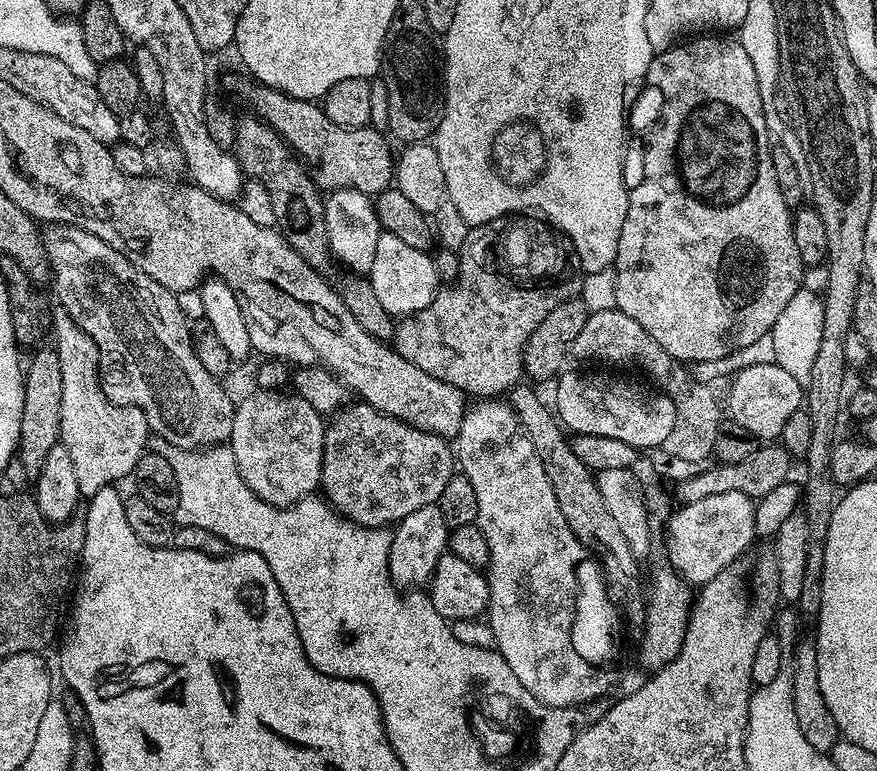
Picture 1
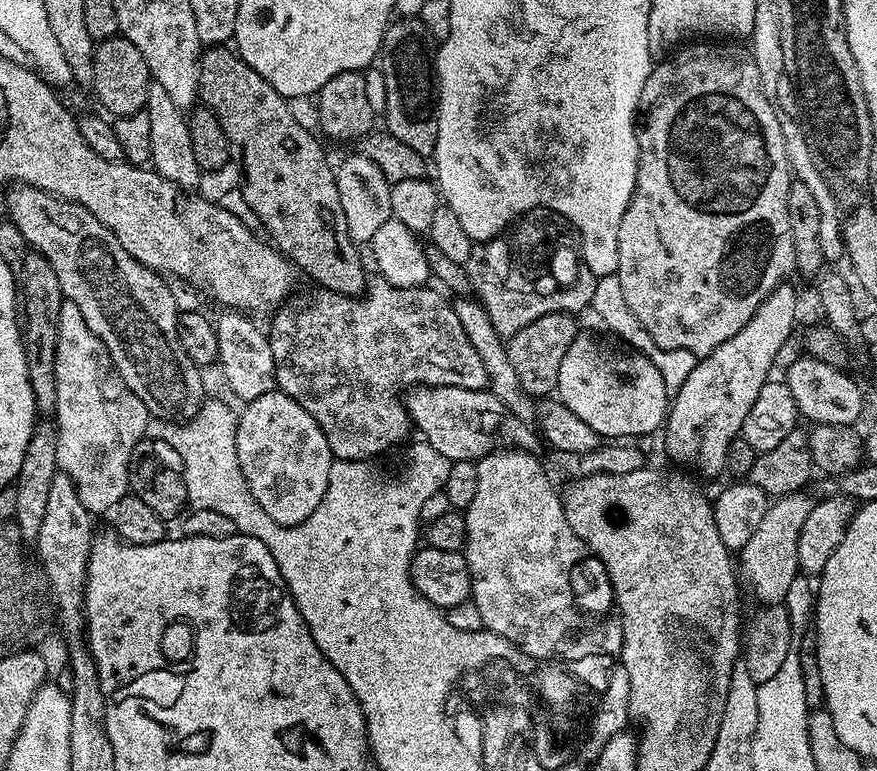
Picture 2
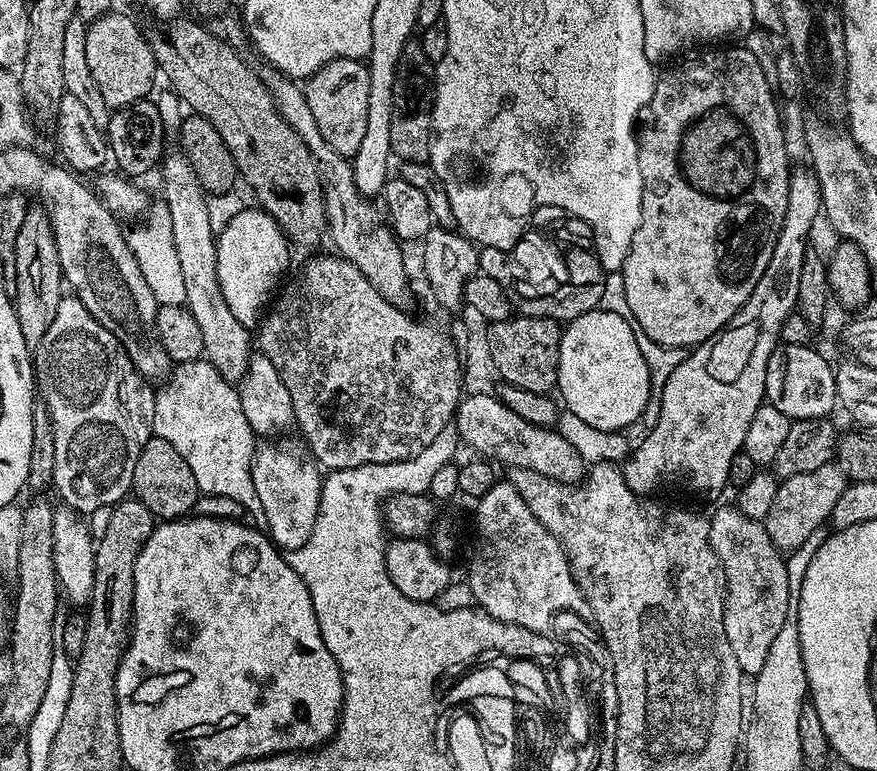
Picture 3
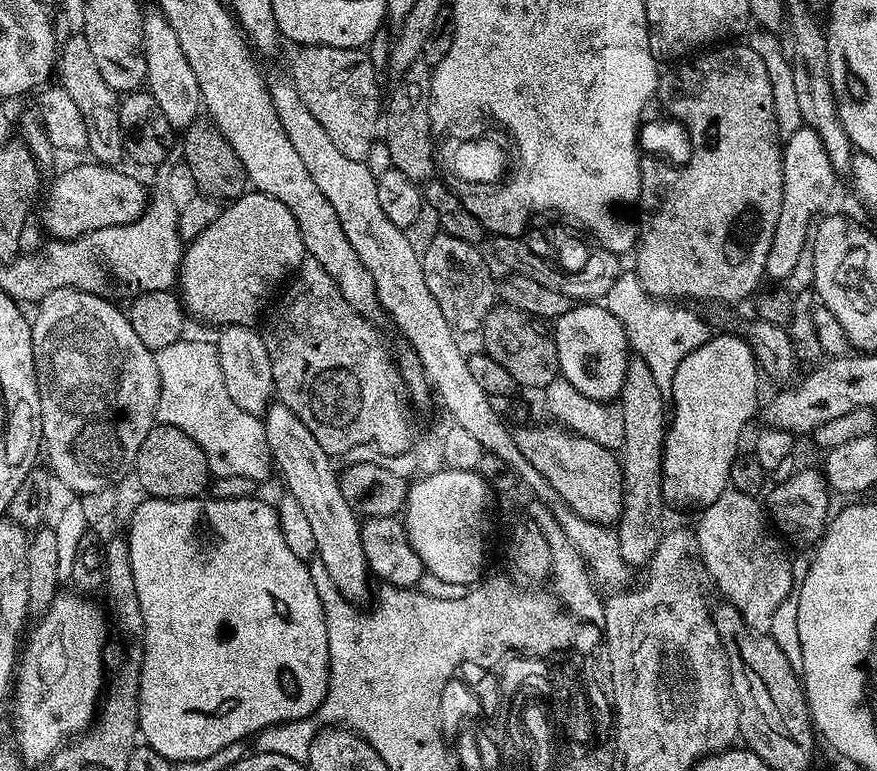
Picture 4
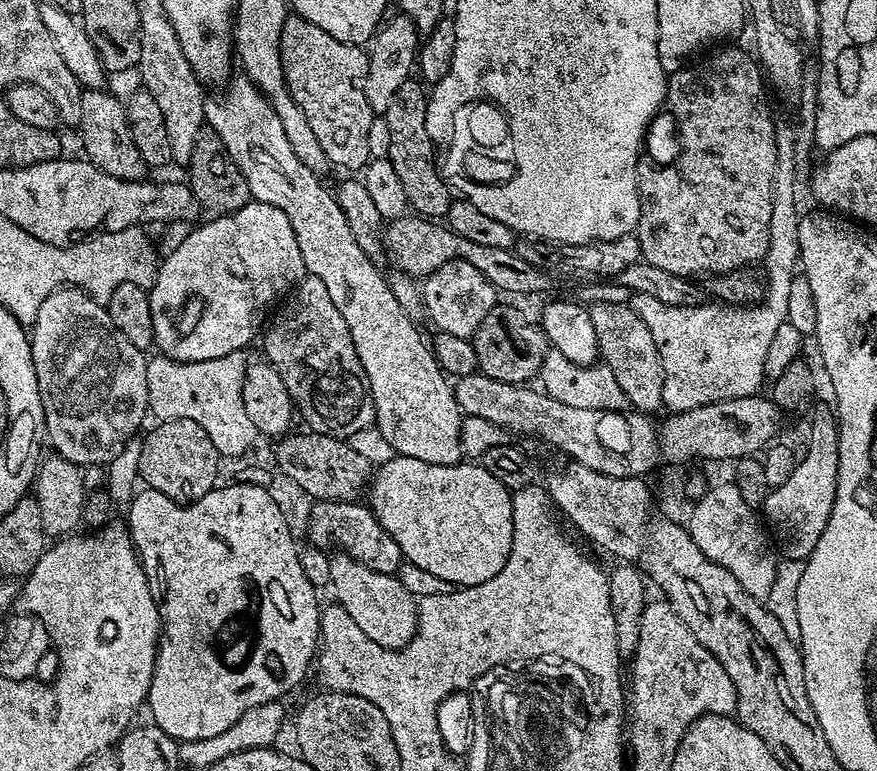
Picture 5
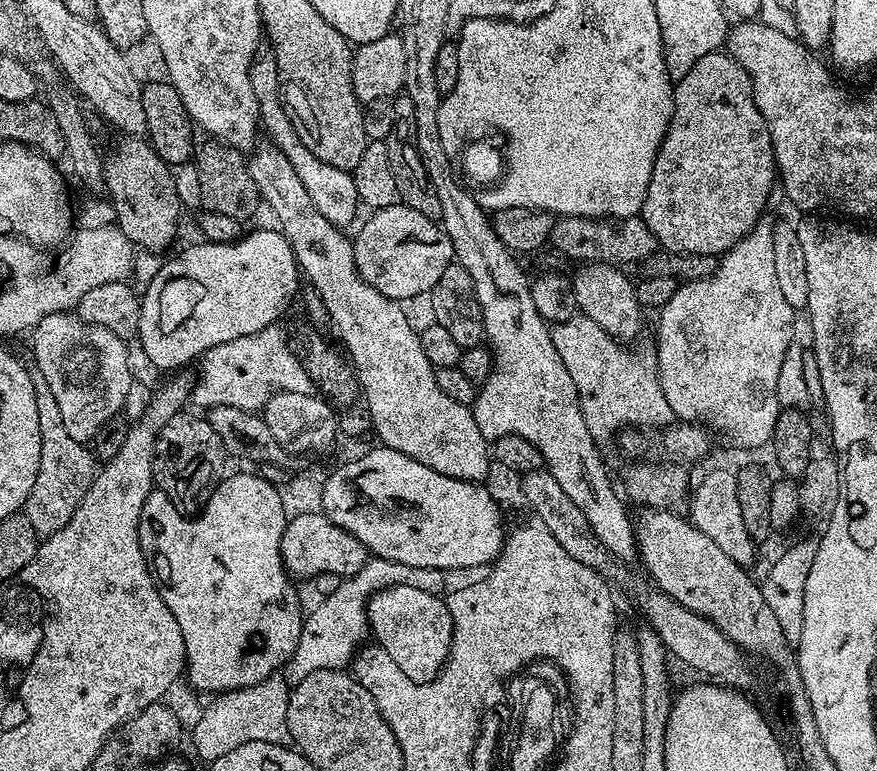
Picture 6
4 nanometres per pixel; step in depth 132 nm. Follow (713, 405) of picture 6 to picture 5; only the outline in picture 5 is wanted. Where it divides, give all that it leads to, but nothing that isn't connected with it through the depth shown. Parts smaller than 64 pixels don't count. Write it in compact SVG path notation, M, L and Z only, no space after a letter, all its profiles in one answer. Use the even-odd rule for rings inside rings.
M788 172L774 174L774 190L772 191L772 209L770 210L770 242L768 253L764 255L762 267L766 277L764 298L758 304L751 306L737 306L734 304L721 304L719 302L703 302L692 306L670 306L662 302L665 308L658 308L658 302L649 294L635 294L631 297L632 309L642 310L646 316L646 326L654 328L654 346L658 350L658 358L662 362L662 398L663 407L669 413L685 412L703 404L710 404L713 400L733 400L757 395L760 388L765 387L766 377L764 363L769 353L770 342L777 333L778 326L788 319L788 303L790 302L790 282L798 268L800 247L798 246L798 222L801 209L796 209L796 186L798 176L788 176Z

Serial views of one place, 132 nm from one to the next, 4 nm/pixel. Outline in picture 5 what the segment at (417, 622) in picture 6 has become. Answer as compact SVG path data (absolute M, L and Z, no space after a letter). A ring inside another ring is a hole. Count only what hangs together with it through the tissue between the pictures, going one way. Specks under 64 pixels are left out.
M343 554L336 555L330 559L330 588L331 591L336 591L335 603L340 604L342 610L350 614L350 618L354 618L358 630L362 630L362 634L366 634L370 642L378 642L378 646L383 648L407 648L416 636L416 623L420 621L417 597L413 596L410 590L406 590L406 586L402 586L402 582L396 576L378 574L378 570L370 570L370 566L362 566L354 558Z

